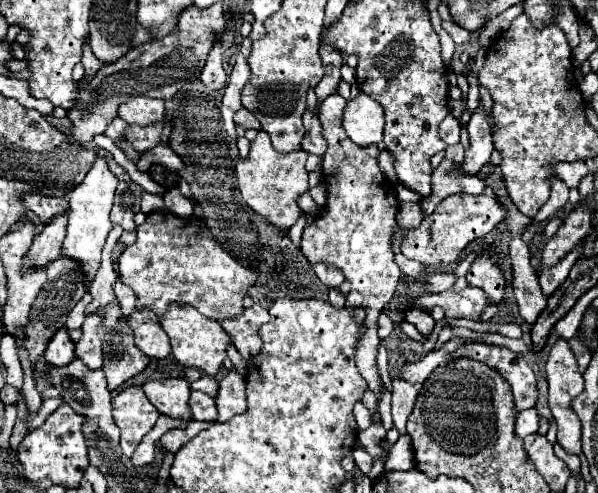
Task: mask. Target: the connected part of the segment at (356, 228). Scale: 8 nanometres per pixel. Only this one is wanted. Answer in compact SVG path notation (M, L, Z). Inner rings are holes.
M330 95L320 105L320 121L322 135L328 141L328 151L322 159L322 175L328 189L328 207L320 211L312 225L304 227L300 249L314 263L326 263L338 267L344 277L350 281L350 293L346 296L346 311L356 315L360 309L364 311L364 323L360 329L358 345L356 345L356 367L360 375L366 379L368 387L380 395L382 381L376 369L376 349L380 345L376 319L384 305L392 299L396 285L402 277L402 271L394 263L394 253L390 249L392 229L396 227L398 199L394 187L382 175L376 157L378 145L372 147L356 147L348 135L344 135L342 127L342 111L346 107L346 99Z

